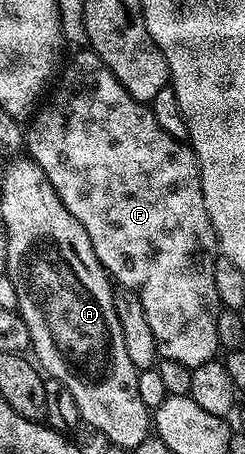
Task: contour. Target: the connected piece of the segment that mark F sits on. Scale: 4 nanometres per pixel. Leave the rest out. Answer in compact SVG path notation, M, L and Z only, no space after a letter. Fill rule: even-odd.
M85 52L80 54L72 63L63 67L59 75L60 87L51 91L52 99L48 107L37 109L34 117L26 126L26 150L33 162L36 162L46 172L54 192L66 204L70 216L86 228L86 236L90 236L90 244L94 244L94 252L98 260L104 265L105 270L123 289L133 290L142 300L142 308L146 312L146 321L150 323L150 332L154 332L156 352L160 358L178 360L178 364L186 364L193 368L199 368L202 364L213 361L217 357L216 352L221 349L218 336L218 318L222 311L218 300L218 288L214 288L214 264L218 257L218 243L216 241L216 229L212 227L210 216L206 212L206 200L202 196L202 180L196 153L192 151L187 141L170 136L154 120L154 112L143 102L136 102L122 88L122 84L104 67L104 62L97 54Z

